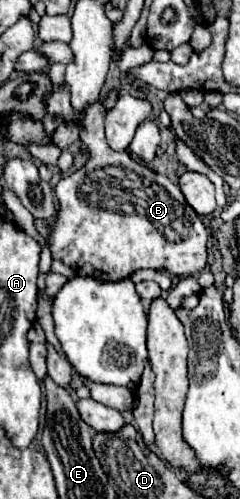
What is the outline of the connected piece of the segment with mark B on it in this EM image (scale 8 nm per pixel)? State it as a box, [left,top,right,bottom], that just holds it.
[51,103,209,283]

